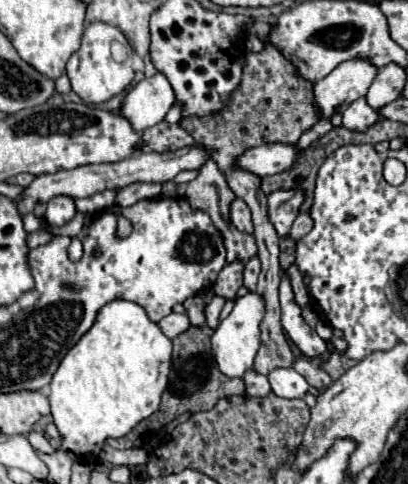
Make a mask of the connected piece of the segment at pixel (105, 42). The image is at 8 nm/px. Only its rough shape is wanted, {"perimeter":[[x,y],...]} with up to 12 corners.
{"perimeter":[[91,23],[67,61],[73,91],[89,105],[121,93],[135,77],[111,57],[125,35]]}

